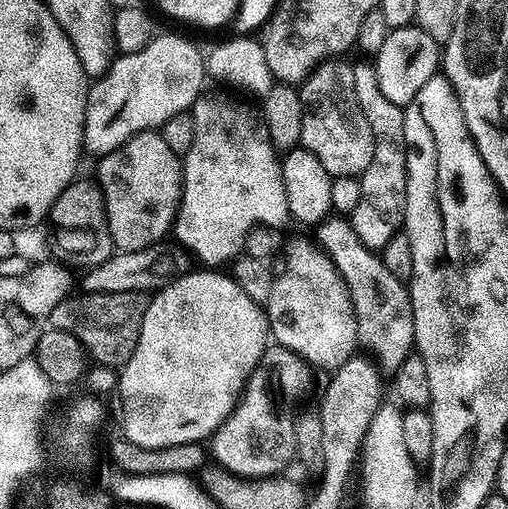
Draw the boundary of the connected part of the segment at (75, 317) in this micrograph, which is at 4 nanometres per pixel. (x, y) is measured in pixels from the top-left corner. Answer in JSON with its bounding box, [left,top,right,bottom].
[49,292,150,368]

